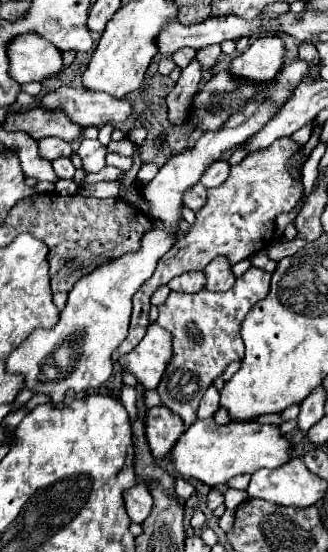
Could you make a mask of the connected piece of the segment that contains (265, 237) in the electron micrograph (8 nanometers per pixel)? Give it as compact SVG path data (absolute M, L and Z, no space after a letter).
M291 137L277 139L271 147L251 153L245 161L231 167L231 175L227 181L215 189L209 189L207 203L197 213L195 225L187 235L177 235L171 251L159 261L153 277L141 285L141 289L133 295L133 315L127 339L113 351L113 361L121 355L129 353L145 335L149 325L149 297L161 285L167 285L173 277L203 271L215 257L227 255L231 265L241 259L251 257L253 253L265 249L275 239L275 217L281 213L289 213L301 205L303 199L303 183L295 181L291 169L287 167L289 159L297 155L303 145L295 143Z

